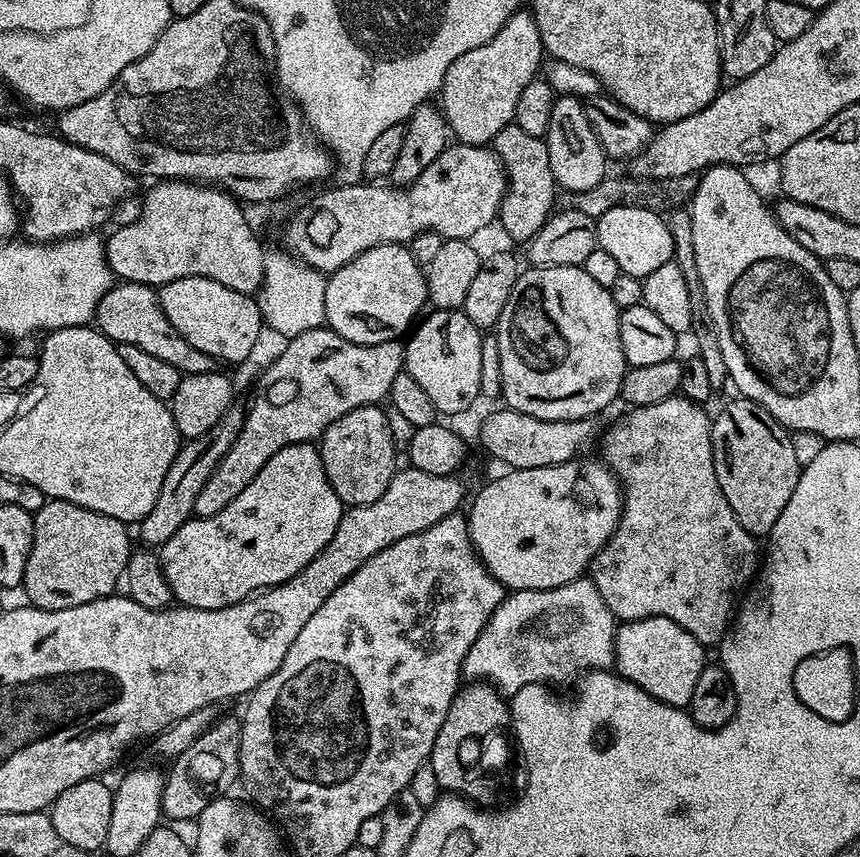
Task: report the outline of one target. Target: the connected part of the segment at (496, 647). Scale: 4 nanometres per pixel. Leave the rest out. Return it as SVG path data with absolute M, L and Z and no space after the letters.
M581 578L566 586L550 590L513 591L494 610L482 634L470 646L464 659L463 679L468 682L487 682L505 697L512 698L518 690L531 684L556 686L559 680L579 677L593 670L608 670L616 659L616 629L618 621L610 606L598 594L591 578Z

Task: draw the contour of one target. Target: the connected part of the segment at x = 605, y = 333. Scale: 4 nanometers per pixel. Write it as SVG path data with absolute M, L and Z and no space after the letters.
M532 266L521 271L494 329L498 358L502 358L503 403L539 420L581 420L617 403L626 371L620 337L621 311L614 306L608 290L598 286L582 266Z

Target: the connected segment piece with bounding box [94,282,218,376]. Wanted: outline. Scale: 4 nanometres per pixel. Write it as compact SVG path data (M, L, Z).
M117 283L96 304L94 324L103 336L119 346L129 344L146 350L146 354L154 354L154 358L162 358L162 362L170 362L184 376L215 372L218 362L210 354L202 354L202 350L194 350L174 326L170 326L170 318L160 305L160 298L155 287L146 284Z

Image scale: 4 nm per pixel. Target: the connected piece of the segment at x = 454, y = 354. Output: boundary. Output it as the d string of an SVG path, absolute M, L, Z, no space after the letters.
M436 310L431 314L433 316L425 315L419 321L420 329L418 324L407 337L404 366L414 382L426 390L437 413L456 416L481 399L478 377L482 371L482 332L470 322L470 318L466 318L463 310Z

